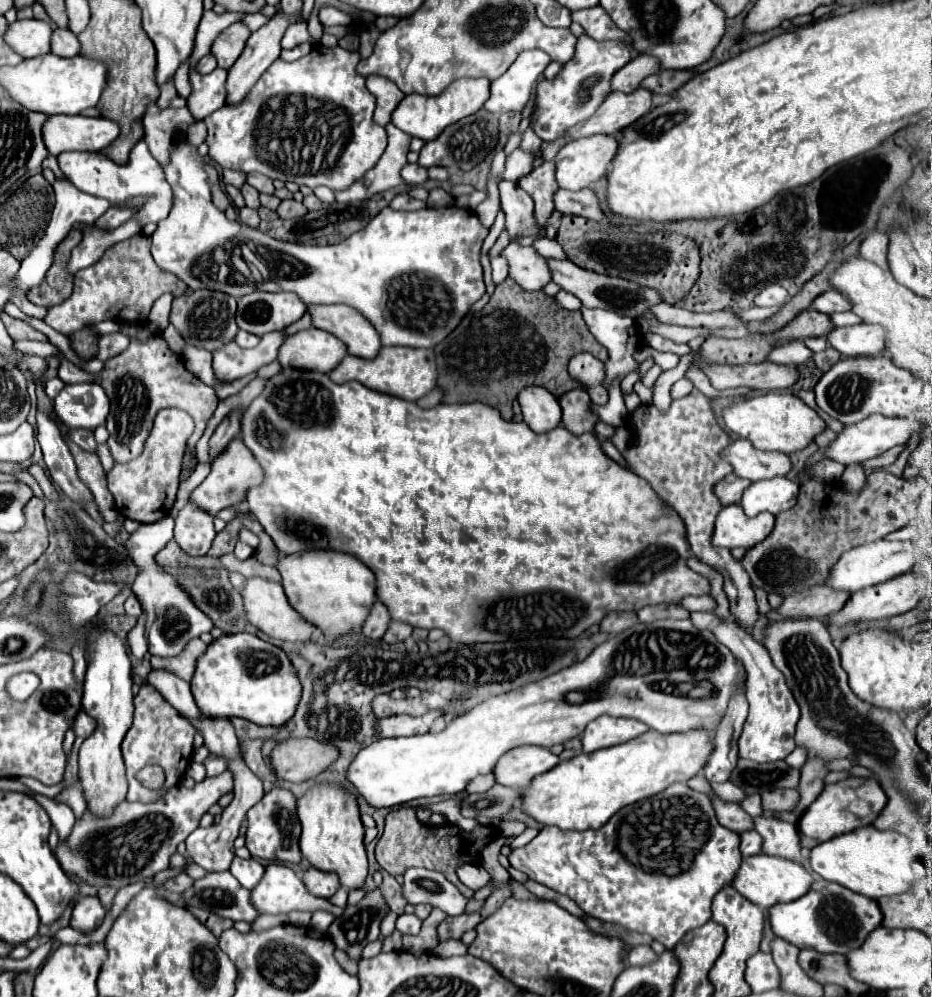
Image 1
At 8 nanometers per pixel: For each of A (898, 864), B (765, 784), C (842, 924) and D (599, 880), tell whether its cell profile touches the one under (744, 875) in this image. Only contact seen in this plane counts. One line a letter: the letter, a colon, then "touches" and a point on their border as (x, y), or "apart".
A: touches (812, 870)
B: apart
C: touches (797, 898)
D: touches (737, 870)

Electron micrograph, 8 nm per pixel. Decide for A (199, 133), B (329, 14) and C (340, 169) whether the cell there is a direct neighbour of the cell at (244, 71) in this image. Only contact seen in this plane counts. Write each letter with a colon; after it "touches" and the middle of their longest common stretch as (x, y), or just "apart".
A: apart
B: apart
C: touches (253, 84)

